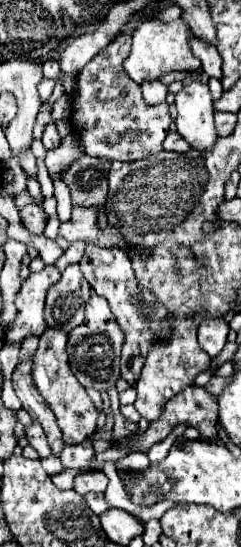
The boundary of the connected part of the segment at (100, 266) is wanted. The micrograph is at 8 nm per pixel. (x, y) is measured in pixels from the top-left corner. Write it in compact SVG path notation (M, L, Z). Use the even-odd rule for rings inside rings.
M86 244L86 252L80 260L80 268L84 278L90 282L90 286L94 288L94 292L102 298L108 300L110 310L114 314L114 320L118 322L118 326L124 332L124 344L122 344L122 364L120 364L120 376L124 380L128 380L130 384L134 384L140 378L140 370L144 366L148 348L152 344L152 340L156 340L158 336L166 338L166 310L164 306L158 306L156 300L152 298L150 292L146 290L138 290L136 278L134 278L134 270L130 266L130 258L126 256L124 250L118 248L100 248L96 244Z

